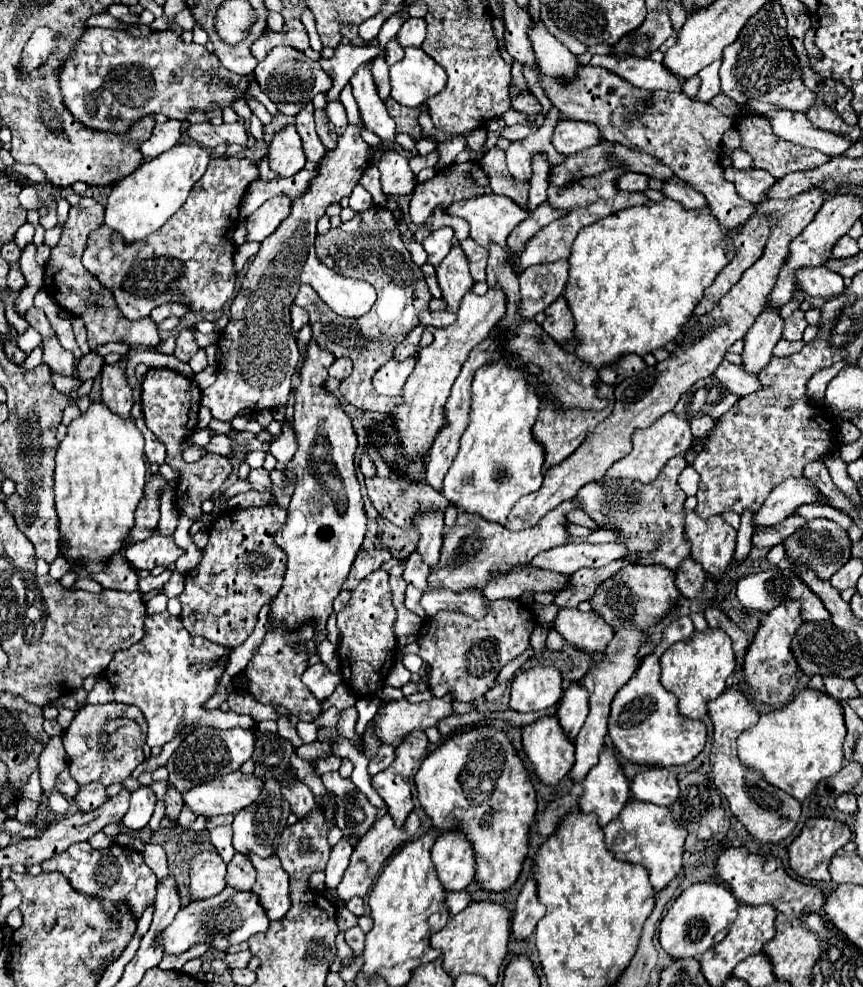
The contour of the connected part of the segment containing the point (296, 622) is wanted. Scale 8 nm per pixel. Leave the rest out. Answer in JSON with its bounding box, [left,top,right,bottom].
[271,340,367,642]

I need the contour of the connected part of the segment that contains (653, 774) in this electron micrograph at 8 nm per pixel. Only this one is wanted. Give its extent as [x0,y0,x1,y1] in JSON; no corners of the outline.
[631,768,679,806]

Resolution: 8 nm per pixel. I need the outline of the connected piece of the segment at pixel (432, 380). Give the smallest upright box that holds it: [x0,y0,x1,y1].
[389,286,507,462]

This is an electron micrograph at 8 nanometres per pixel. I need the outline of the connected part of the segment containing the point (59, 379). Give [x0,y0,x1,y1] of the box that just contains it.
[51,370,79,394]

